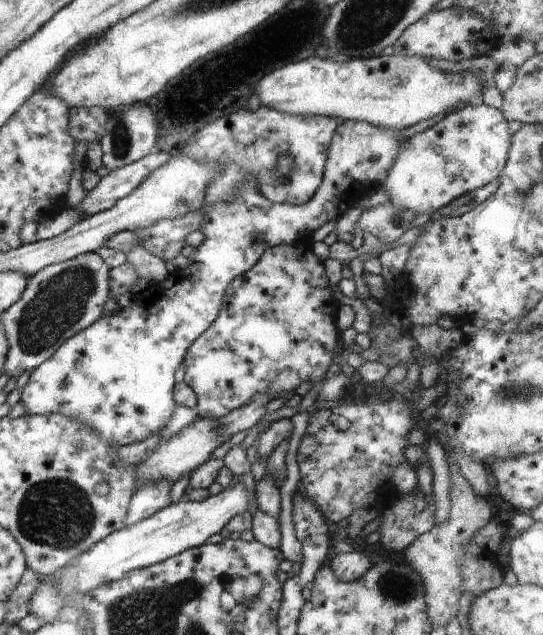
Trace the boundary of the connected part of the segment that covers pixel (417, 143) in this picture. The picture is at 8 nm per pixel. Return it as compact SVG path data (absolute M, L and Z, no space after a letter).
M468 103L447 114L444 119L438 121L425 131L416 133L408 138L396 159L394 165L388 171L388 177L383 183L386 187L389 201L392 201L402 211L412 211L417 215L437 216L438 210L452 203L461 195L474 191L478 187L484 187L490 181L497 181L506 165L508 151L510 151L511 133L508 130L508 120L504 114L493 106Z

